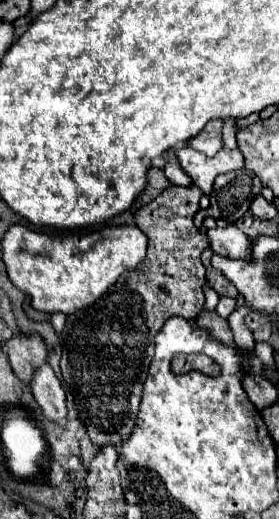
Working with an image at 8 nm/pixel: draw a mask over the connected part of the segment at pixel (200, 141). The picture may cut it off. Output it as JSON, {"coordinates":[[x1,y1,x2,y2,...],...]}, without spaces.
{"coordinates":[[211,120,211,124,207,124,203,128,203,132,199,132,199,136,191,138,187,144,207,156,215,156,223,144,221,144,221,126,223,122,221,120]]}

